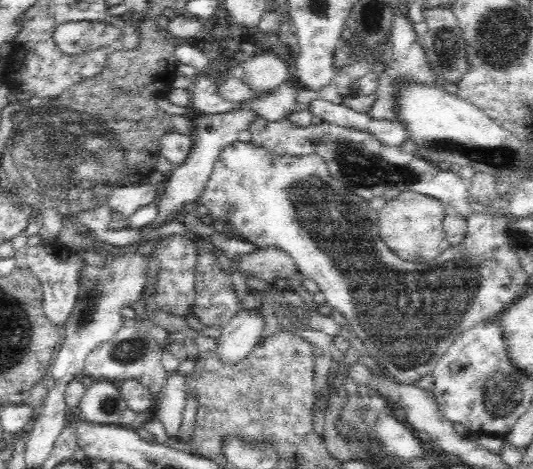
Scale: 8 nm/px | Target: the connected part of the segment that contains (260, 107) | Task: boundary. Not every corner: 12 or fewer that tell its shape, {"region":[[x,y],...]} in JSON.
{"region":[[283,83],[250,107],[268,122],[294,113],[300,86]]}

